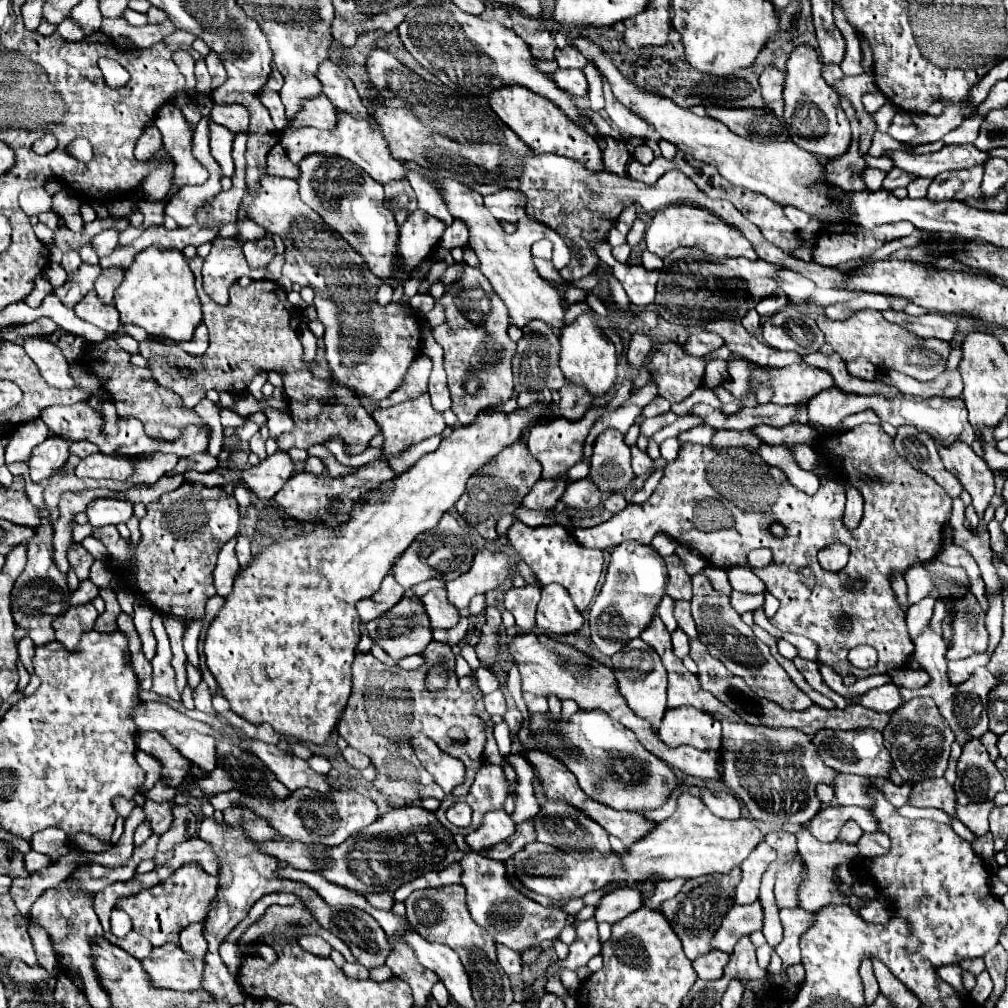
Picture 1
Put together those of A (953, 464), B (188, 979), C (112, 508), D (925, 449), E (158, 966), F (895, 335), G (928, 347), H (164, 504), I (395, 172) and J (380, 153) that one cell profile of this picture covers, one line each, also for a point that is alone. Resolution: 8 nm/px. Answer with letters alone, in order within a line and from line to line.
A
B E
C
D
F G
H
I J

